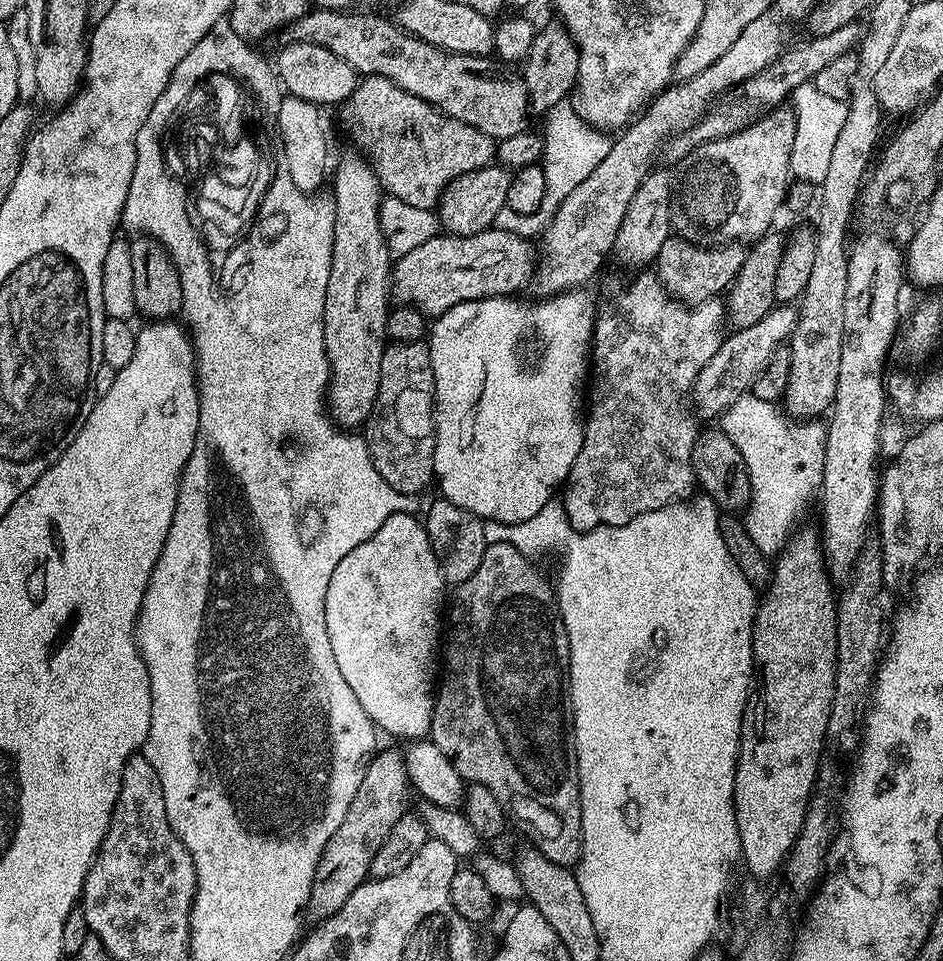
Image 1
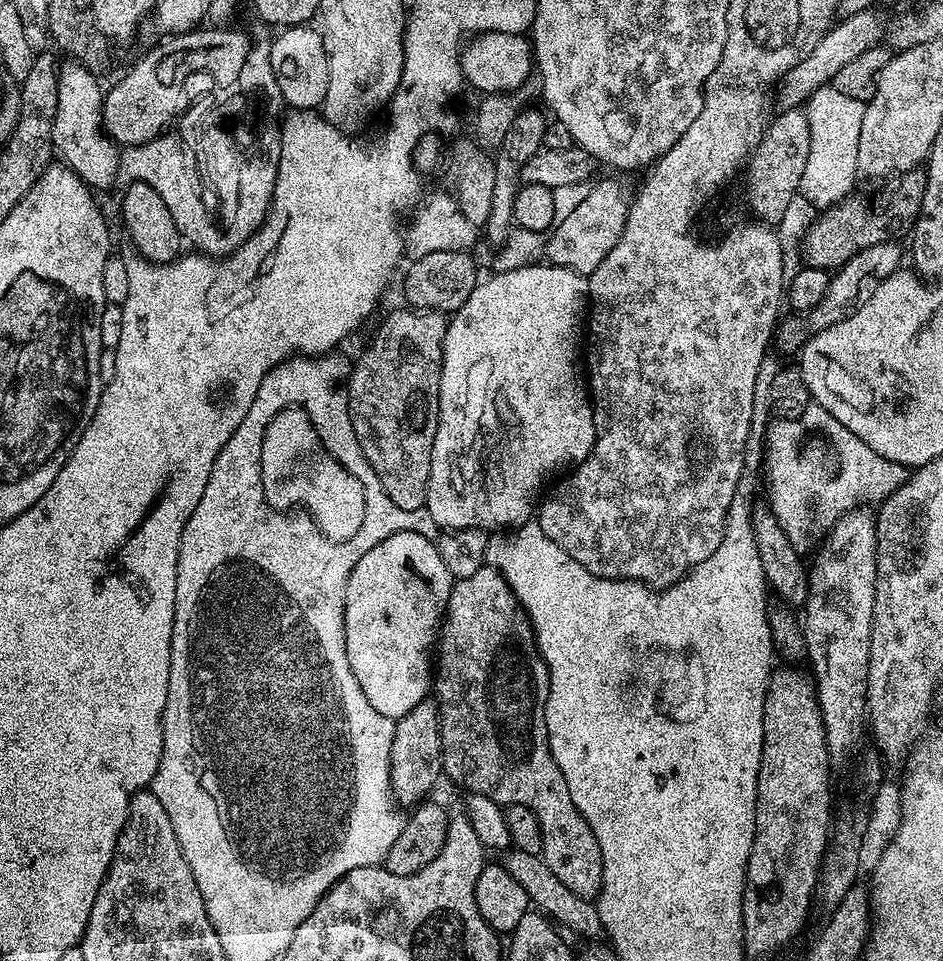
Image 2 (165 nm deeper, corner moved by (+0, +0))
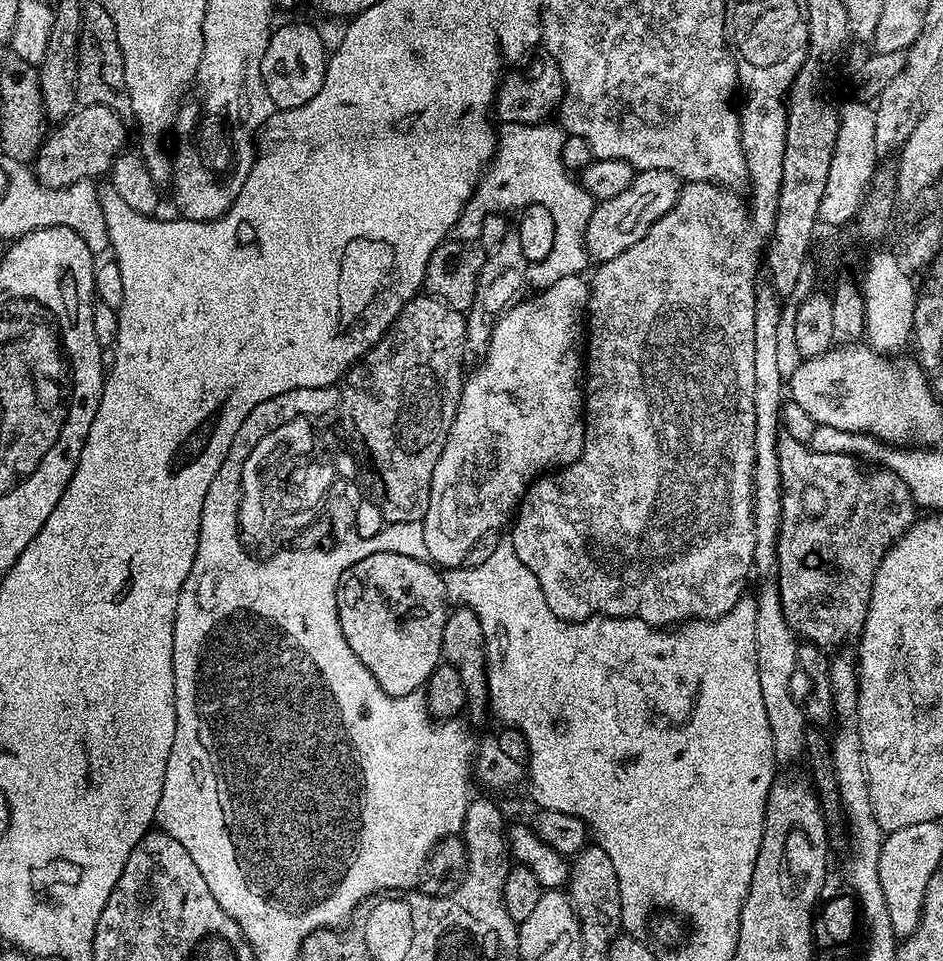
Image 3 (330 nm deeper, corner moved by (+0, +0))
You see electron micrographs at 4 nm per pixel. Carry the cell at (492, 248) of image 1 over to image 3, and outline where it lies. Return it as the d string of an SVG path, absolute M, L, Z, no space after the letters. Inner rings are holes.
M645 168L637 171L632 177L630 186L622 190L622 194L614 198L599 201L590 214L590 222L584 231L584 245L593 261L603 262L610 258L618 258L622 250L630 250L658 218L662 218L674 206L680 196L682 181L670 170Z

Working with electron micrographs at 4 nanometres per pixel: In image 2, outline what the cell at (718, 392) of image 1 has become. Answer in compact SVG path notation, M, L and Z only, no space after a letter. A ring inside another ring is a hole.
M889 242L870 246L866 250L854 254L854 258L847 260L841 268L835 269L831 273L826 286L826 294L822 294L822 300L818 302L818 306L814 306L807 315L792 314L792 317L785 324L783 321L779 325L778 342L780 338L781 350L795 353L803 345L804 341L808 339L810 329L812 332L826 330L830 326L850 318L850 314L854 314L861 308L866 302L866 298L870 298L870 294L874 294L874 290L878 285L886 278L890 278L890 274L894 274L901 267L900 248L896 244L899 243Z

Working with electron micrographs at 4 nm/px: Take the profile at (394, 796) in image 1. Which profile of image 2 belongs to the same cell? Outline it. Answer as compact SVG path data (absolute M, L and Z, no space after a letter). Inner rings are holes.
M426 698L396 721L394 742L390 750L390 778L392 794L397 805L415 806L429 795L428 792L442 780L442 730L440 729L440 706L435 699Z

